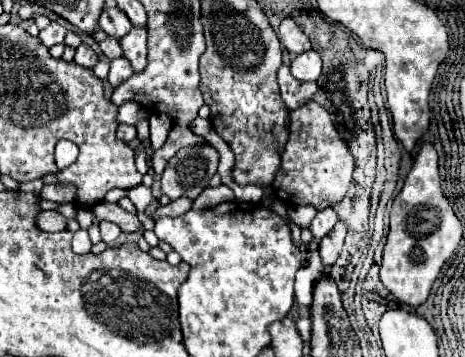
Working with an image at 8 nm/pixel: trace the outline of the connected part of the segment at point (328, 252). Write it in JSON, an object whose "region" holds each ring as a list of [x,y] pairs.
{"region":[[[337,222],[337,226],[319,242],[319,254],[321,254],[321,260],[325,266],[333,266],[335,260],[339,258],[345,234],[347,234],[345,224]]]}

